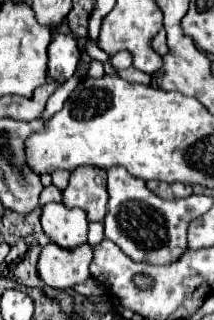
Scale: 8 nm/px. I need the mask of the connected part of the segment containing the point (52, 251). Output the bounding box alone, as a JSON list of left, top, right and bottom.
[39,243,93,289]

